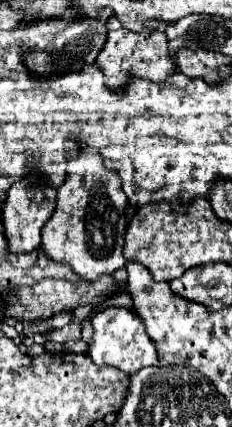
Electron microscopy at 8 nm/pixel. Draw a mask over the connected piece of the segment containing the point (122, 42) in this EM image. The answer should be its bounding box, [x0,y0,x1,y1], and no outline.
[96,16,174,92]

